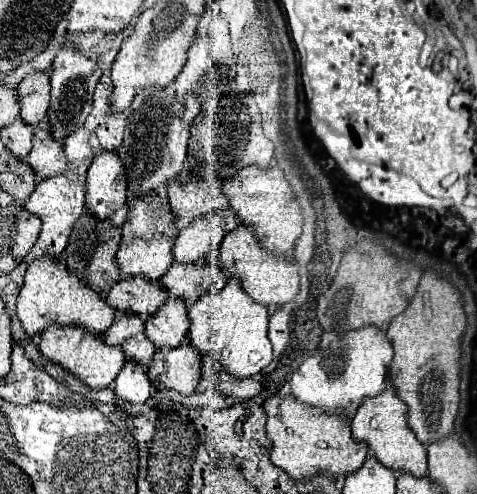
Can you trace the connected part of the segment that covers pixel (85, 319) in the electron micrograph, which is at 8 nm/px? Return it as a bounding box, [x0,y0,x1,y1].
[18,256,114,338]

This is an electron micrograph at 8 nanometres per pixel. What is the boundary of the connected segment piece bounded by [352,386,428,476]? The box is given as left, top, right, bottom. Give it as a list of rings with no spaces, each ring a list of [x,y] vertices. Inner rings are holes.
[[[388,386],[380,396],[366,398],[358,406],[356,416],[352,418],[352,436],[354,440],[366,440],[374,456],[396,472],[414,472],[414,476],[424,476],[428,472],[426,446],[408,428],[408,406],[398,398],[396,388],[392,386]]]

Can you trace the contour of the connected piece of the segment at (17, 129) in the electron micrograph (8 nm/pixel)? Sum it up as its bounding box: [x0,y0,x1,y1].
[2,118,34,160]

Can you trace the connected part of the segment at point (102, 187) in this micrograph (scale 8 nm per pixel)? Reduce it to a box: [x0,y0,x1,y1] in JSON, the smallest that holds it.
[88,152,126,220]

